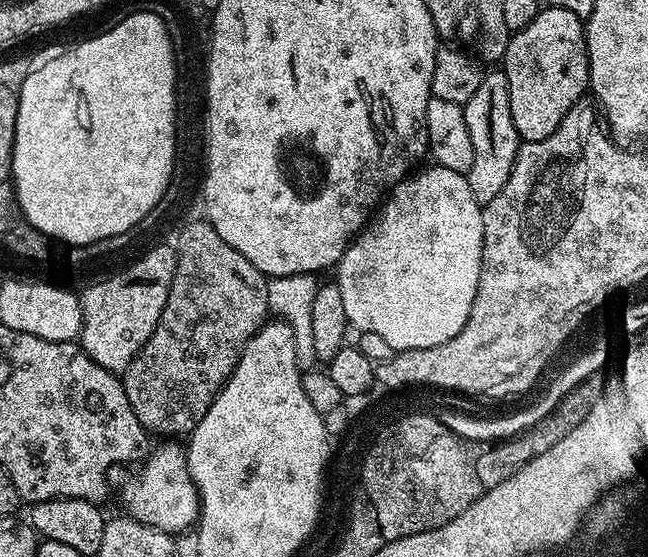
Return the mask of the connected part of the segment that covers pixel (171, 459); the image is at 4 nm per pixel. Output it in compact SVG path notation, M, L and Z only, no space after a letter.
M164 442L160 449L143 461L144 469L136 480L132 492L124 496L128 503L127 515L138 522L154 526L163 532L179 534L187 532L197 523L200 515L200 496L196 493L196 484L188 473L188 453L179 443Z

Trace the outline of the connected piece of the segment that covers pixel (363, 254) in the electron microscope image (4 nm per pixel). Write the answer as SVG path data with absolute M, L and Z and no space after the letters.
M428 168L425 172L419 172L405 176L395 188L391 189L390 195L383 201L382 207L379 209L379 212L381 211L380 217L378 217L378 212L375 219L348 245L348 249L345 250L344 256L335 269L335 272L337 272L336 276L334 276L335 283L339 284L342 290L342 306L346 310L346 318L349 325L357 333L369 331L378 334L396 352L442 346L442 342L450 342L450 338L457 336L464 329L466 322L470 318L470 310L474 306L474 294L478 290L480 267L482 266L484 214L482 205L476 201L474 194L470 190L467 175L463 171L455 172L452 168Z

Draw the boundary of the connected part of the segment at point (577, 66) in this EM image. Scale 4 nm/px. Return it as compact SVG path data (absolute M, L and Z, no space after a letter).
M544 6L534 18L534 22L530 22L530 26L509 35L502 71L506 74L510 90L510 118L514 118L514 126L521 141L538 142L542 138L550 138L550 134L558 130L564 115L589 91L585 27L585 21L578 14L573 14L570 10Z

